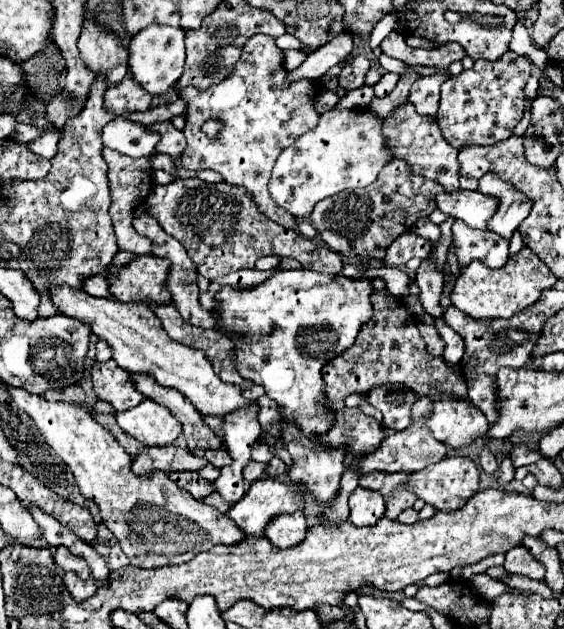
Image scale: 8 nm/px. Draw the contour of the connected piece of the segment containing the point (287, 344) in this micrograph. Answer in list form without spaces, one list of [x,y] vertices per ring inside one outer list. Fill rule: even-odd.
[[[303,269],[303,271],[279,271],[273,277],[269,277],[267,281],[263,281],[261,285],[255,285],[255,287],[249,287],[249,289],[233,289],[233,287],[225,285],[215,295],[217,307],[213,311],[219,315],[219,321],[217,321],[215,329],[225,333],[235,343],[233,359],[235,359],[239,375],[241,377],[249,377],[253,383],[261,385],[265,389],[265,393],[277,403],[279,413],[281,413],[281,421],[285,421],[285,425],[281,425],[281,435],[283,435],[283,441],[285,441],[285,449],[291,453],[291,459],[293,459],[293,465],[287,469],[287,477],[295,485],[305,485],[309,495],[317,501],[317,505],[329,505],[329,501],[333,501],[333,497],[337,497],[339,481],[341,481],[341,475],[345,471],[345,459],[347,459],[345,457],[345,449],[313,449],[313,433],[325,433],[325,429],[329,429],[329,425],[333,425],[333,413],[335,413],[335,409],[329,407],[329,399],[323,393],[325,383],[323,383],[323,377],[321,377],[321,369],[323,369],[325,363],[329,363],[329,359],[337,357],[341,351],[351,347],[355,337],[357,337],[357,333],[359,333],[359,327],[371,319],[371,301],[369,301],[371,293],[373,293],[373,287],[371,287],[369,279],[349,279],[349,277],[341,275],[341,273],[339,275],[327,275],[327,273],[315,273],[315,271],[305,271]]]

